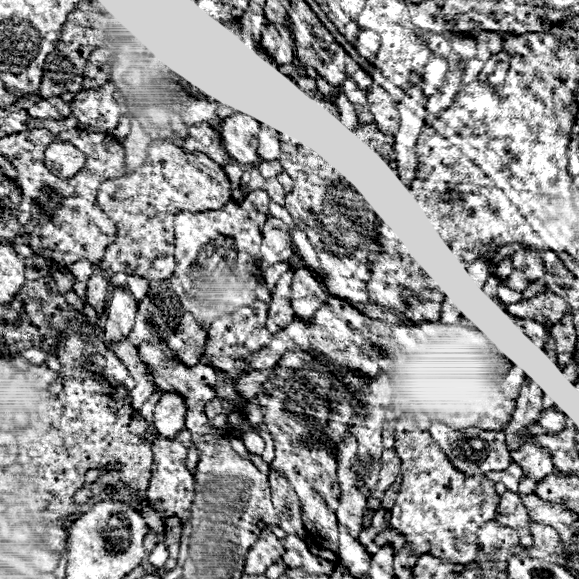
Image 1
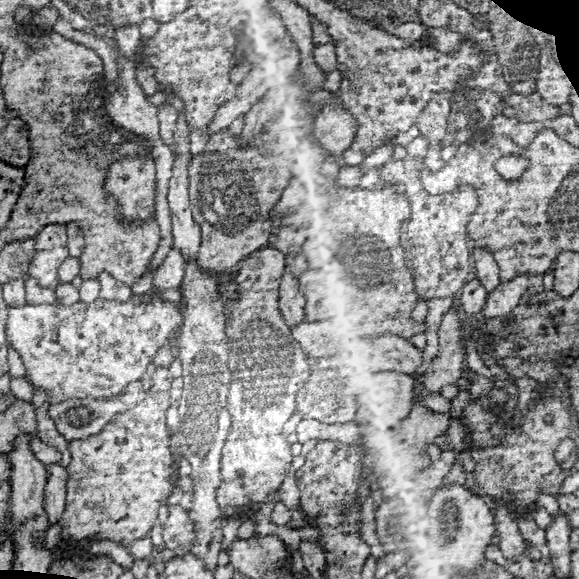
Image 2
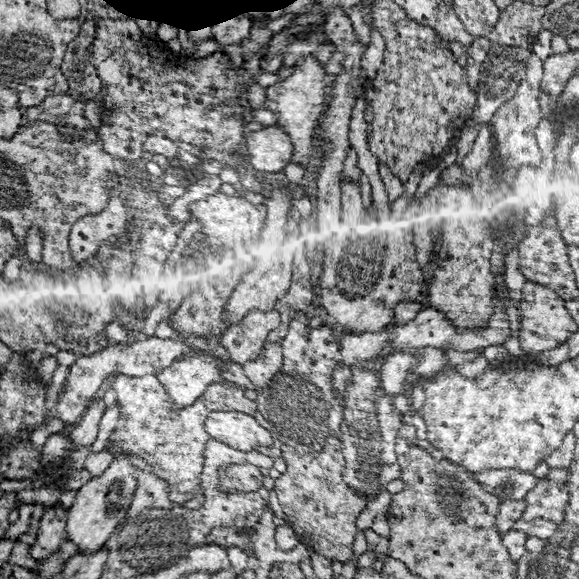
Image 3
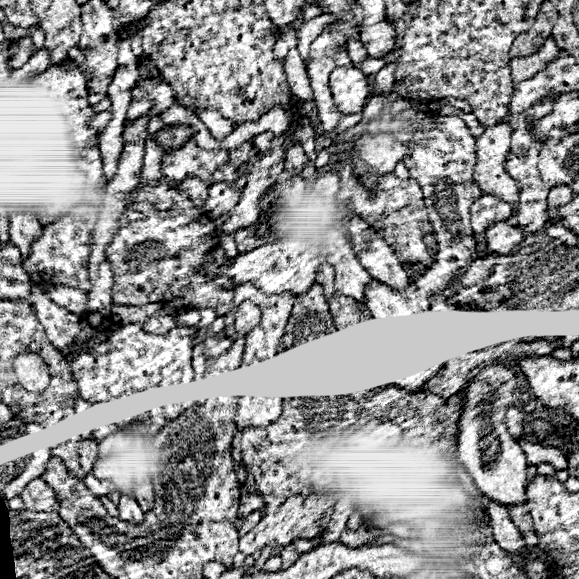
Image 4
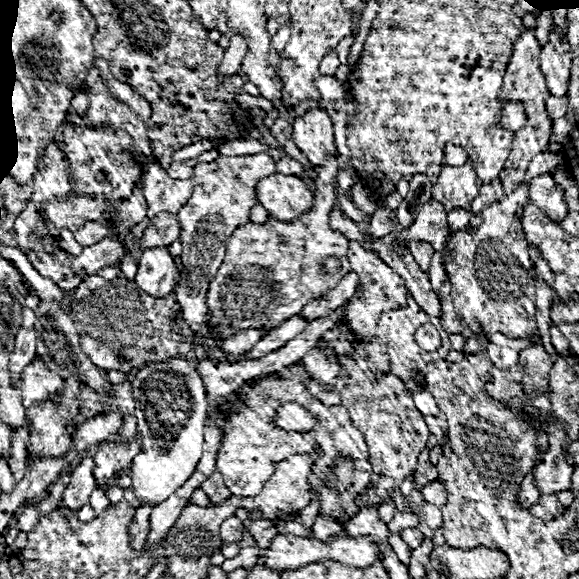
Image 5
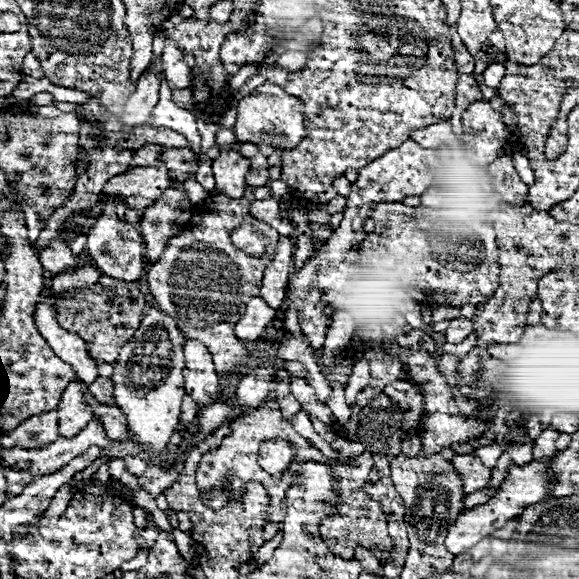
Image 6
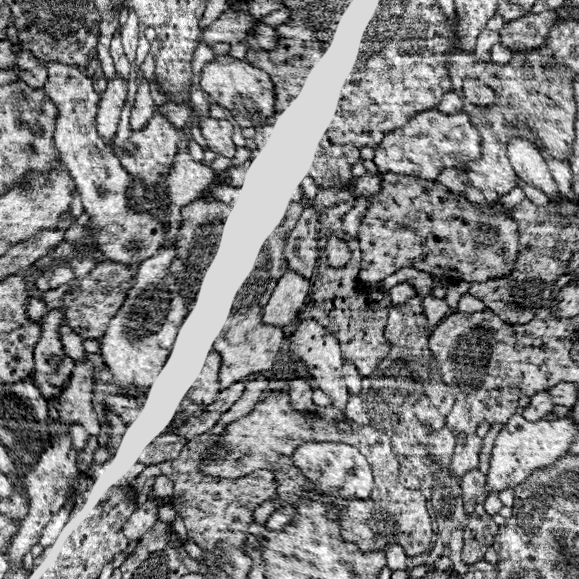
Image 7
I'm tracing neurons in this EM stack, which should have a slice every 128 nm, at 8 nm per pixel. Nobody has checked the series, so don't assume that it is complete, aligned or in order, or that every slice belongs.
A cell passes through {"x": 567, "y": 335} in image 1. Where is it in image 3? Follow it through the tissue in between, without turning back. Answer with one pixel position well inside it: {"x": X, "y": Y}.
{"x": 564, "y": 458}

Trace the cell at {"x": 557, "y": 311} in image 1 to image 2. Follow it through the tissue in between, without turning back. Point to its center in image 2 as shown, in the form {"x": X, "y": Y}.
{"x": 35, "y": 295}

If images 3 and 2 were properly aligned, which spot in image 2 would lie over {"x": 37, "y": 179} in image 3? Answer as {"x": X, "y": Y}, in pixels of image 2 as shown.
{"x": 537, "y": 193}

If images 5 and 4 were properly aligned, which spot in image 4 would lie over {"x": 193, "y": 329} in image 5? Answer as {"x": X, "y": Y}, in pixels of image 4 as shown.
{"x": 450, "y": 282}

